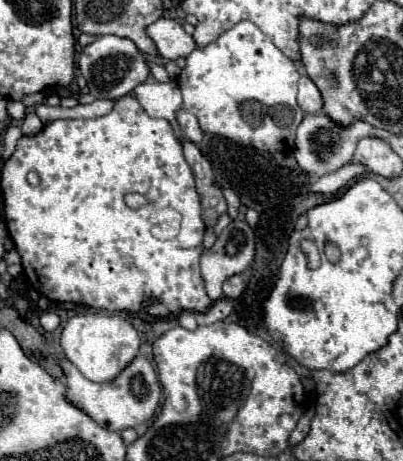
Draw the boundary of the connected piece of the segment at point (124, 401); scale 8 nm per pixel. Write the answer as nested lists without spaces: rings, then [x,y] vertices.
[[[137,356],[111,384],[95,384],[87,380],[69,360],[63,360],[61,368],[67,378],[67,398],[75,406],[85,410],[103,428],[115,432],[121,432],[123,428],[139,428],[143,424],[149,424],[159,408],[161,384],[153,366],[143,356]]]

